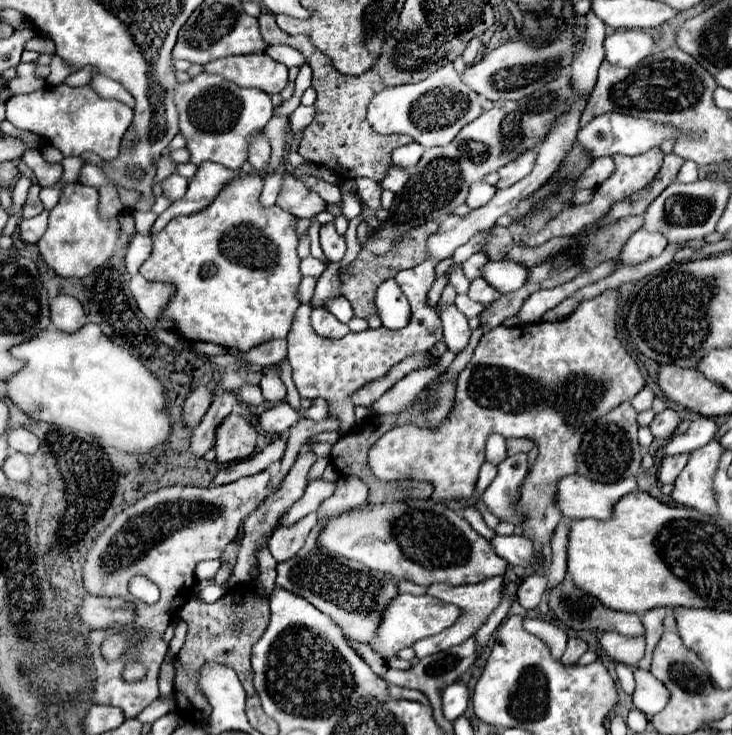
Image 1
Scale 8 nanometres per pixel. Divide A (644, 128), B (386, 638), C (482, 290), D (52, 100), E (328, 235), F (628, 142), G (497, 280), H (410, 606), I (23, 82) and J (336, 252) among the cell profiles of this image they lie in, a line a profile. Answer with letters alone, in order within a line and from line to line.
A F
B H
C
D
E J
G
I

